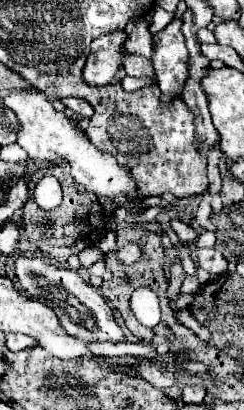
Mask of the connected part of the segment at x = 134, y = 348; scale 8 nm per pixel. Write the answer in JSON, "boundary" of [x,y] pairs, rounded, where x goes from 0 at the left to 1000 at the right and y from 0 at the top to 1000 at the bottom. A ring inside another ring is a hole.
{"boundary":[[[373,834],[365,849],[402,866],[434,863],[434,868],[504,871],[512,866],[549,866],[598,871],[607,876],[635,873],[648,863],[639,851],[619,841],[553,839],[529,834],[451,837],[451,834]]]}

